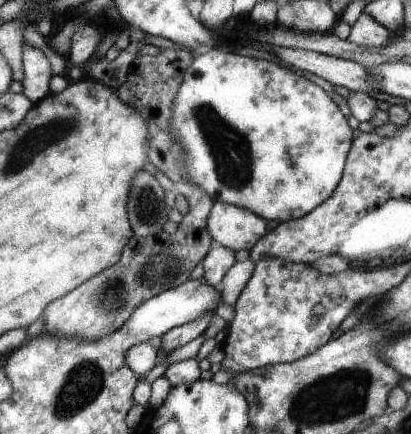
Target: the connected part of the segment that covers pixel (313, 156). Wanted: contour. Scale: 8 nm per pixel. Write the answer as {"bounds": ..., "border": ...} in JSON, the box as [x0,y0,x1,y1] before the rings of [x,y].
{"bounds":[171,48,353,223],"border":[[[216,48],[203,54],[192,51],[190,53],[193,55],[193,60],[183,75],[171,109],[171,134],[173,138],[181,141],[187,153],[187,165],[185,166],[187,180],[206,190],[214,202],[240,206],[252,210],[266,221],[272,219],[272,221],[280,221],[280,223],[305,216],[332,196],[341,181],[350,145],[353,145],[352,129],[350,129],[346,117],[342,115],[342,111],[338,109],[338,105],[332,101],[332,97],[324,89],[314,85],[312,81],[308,81],[308,79],[304,81],[304,77],[300,77],[298,73],[290,71],[286,66],[280,66],[276,62],[241,56],[229,50]]]}

